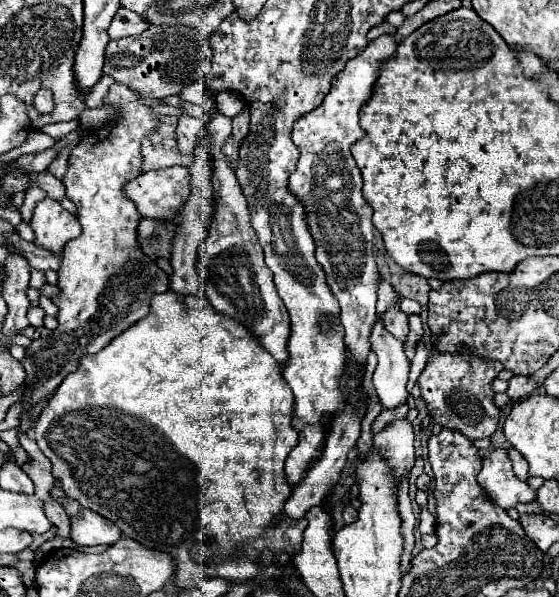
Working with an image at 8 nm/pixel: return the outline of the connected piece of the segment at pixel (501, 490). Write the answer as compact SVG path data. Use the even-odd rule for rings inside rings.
M493 448L483 458L483 466L477 474L477 482L481 484L489 500L493 500L503 510L509 510L519 502L535 500L537 496L535 490L529 488L527 482L519 480L513 474L511 460L505 448Z

